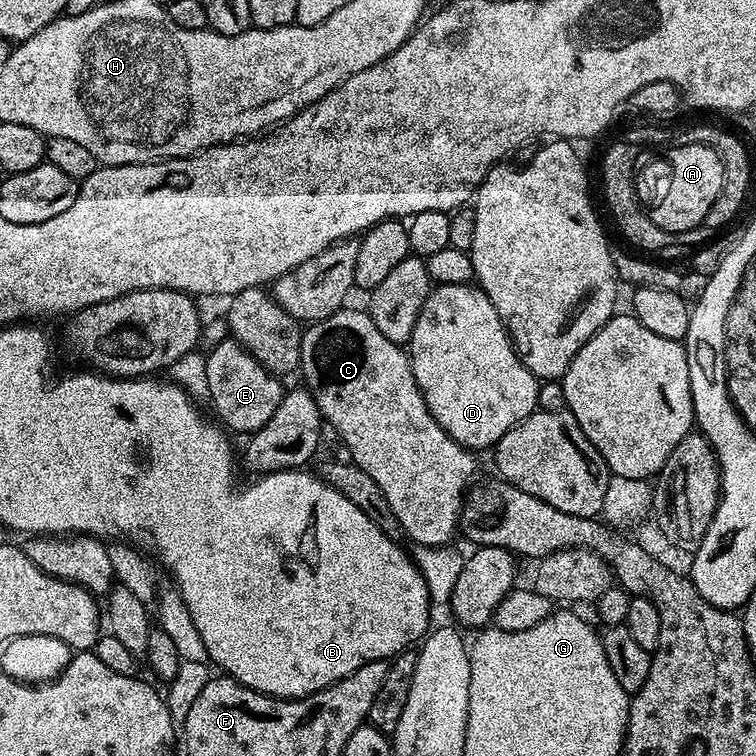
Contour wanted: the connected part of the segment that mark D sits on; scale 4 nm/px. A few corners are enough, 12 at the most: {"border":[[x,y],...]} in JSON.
{"border":[[433,287],[410,341],[438,426],[491,449],[540,384],[490,298]]}

